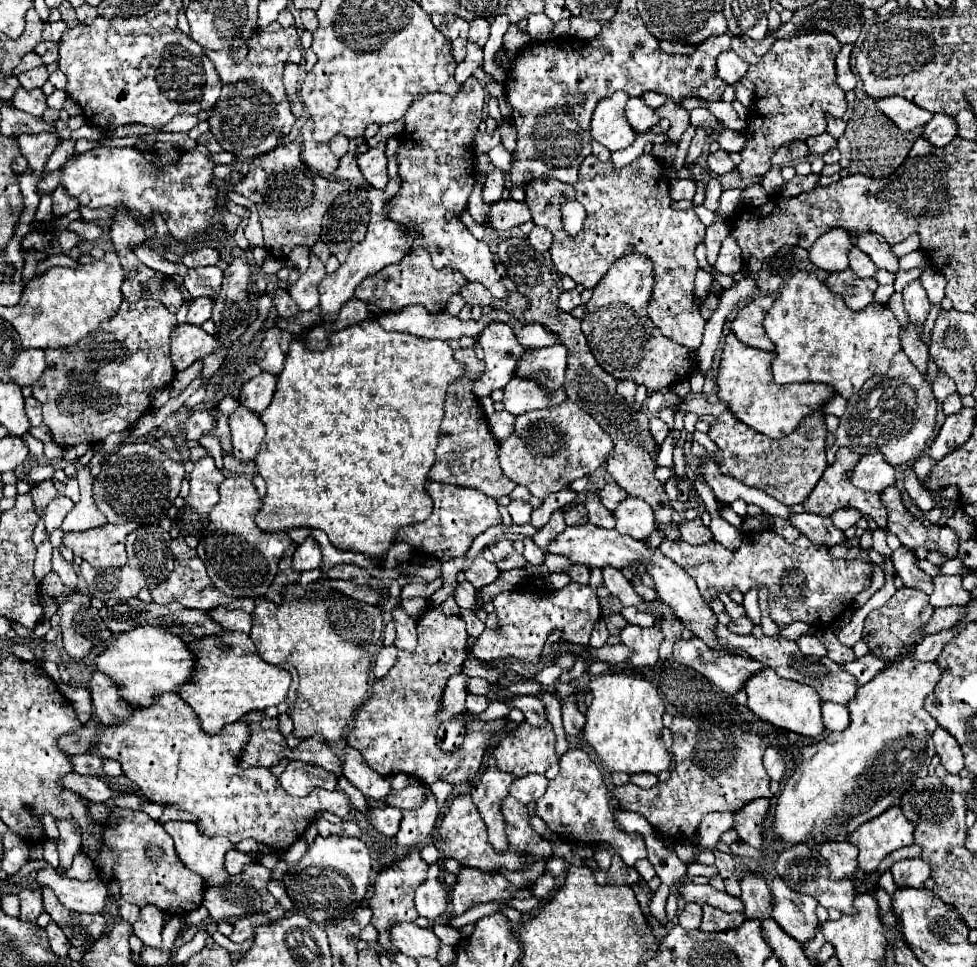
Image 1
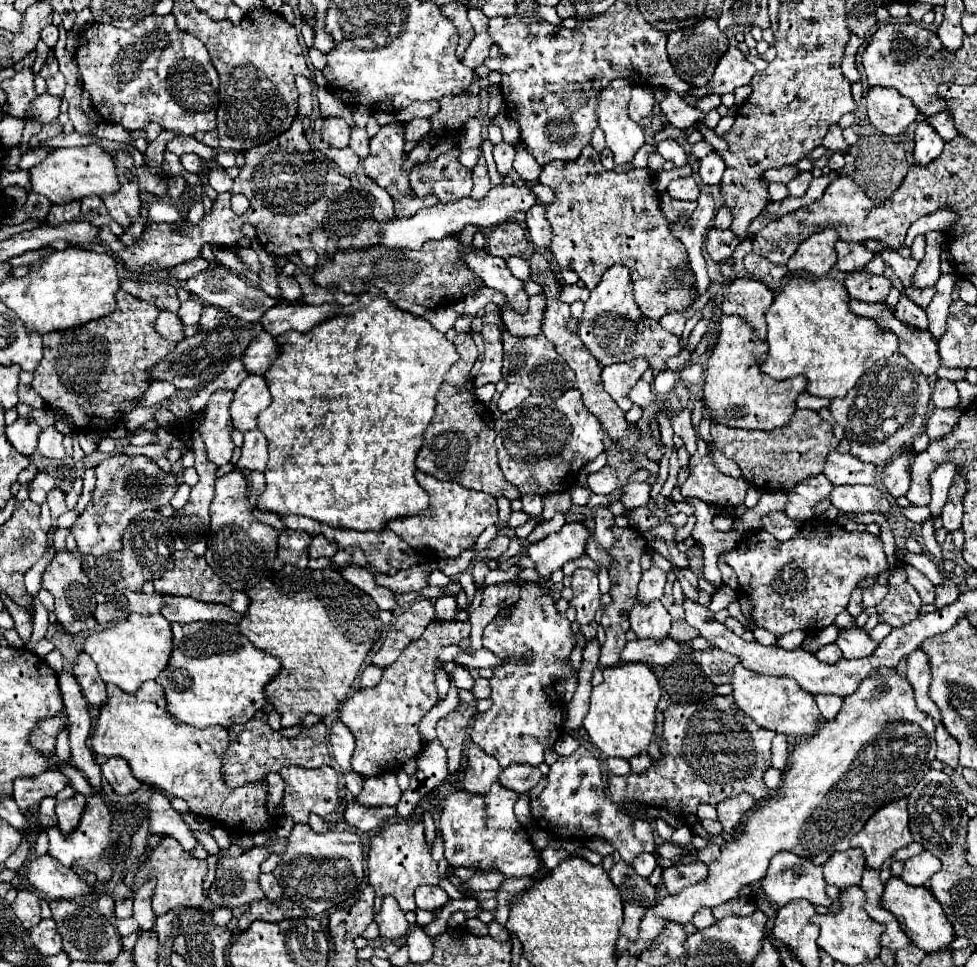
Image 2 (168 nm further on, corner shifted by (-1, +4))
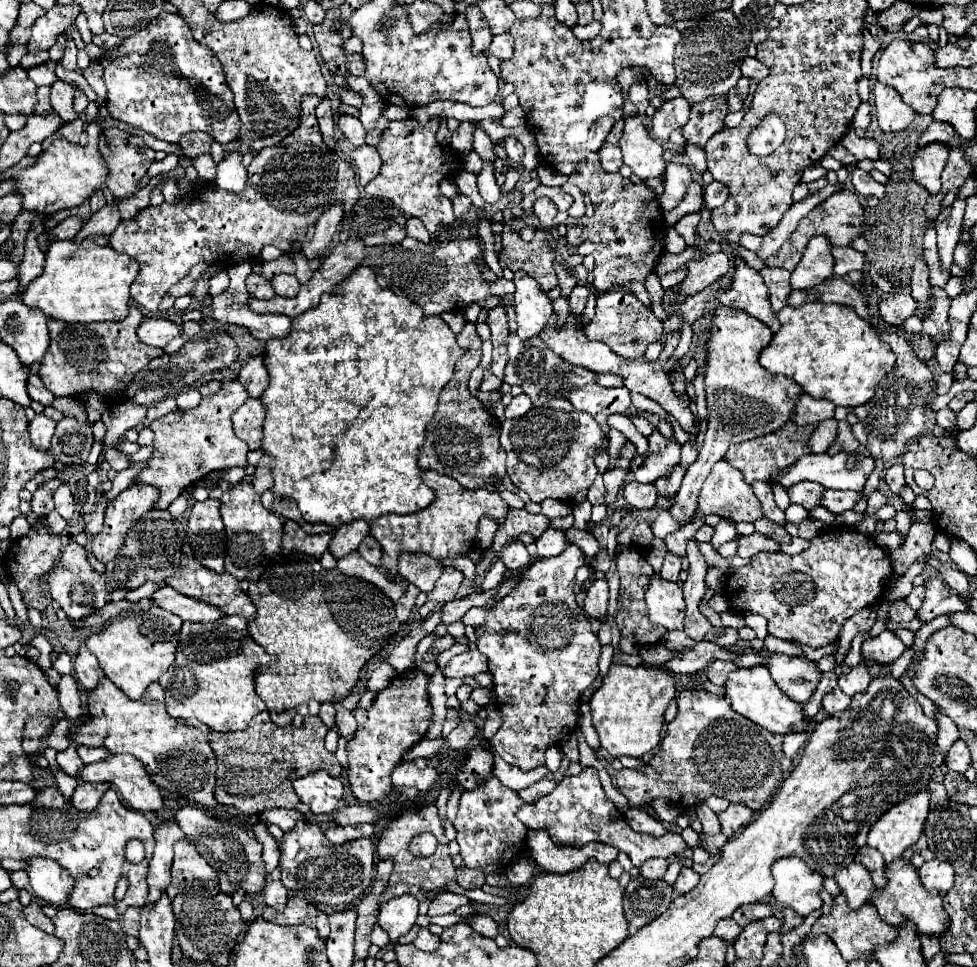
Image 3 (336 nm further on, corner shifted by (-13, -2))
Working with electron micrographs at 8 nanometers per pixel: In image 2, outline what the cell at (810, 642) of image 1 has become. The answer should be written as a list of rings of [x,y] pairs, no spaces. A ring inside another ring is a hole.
[[[831,643],[831,645],[825,645],[823,649],[819,649],[819,651],[815,653],[815,657],[817,657],[819,661],[823,661],[823,663],[837,663],[843,655],[841,655],[839,647],[835,647],[835,643]]]

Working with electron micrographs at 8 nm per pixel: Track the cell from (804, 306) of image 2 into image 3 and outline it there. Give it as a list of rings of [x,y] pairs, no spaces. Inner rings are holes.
[[[809,301],[801,307],[785,305],[777,313],[781,321],[781,329],[773,335],[771,347],[763,349],[759,363],[773,375],[785,375],[793,379],[797,385],[805,389],[815,399],[829,399],[835,405],[843,407],[857,407],[869,401],[875,393],[875,385],[883,379],[887,371],[895,365],[895,355],[887,347],[887,343],[881,341],[879,333],[867,325],[867,321],[859,319],[857,313],[847,305],[827,305],[821,301]]]

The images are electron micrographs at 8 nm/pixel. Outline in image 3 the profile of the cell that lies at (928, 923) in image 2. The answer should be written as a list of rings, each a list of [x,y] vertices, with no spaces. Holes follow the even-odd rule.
[[[899,859],[895,861],[895,865],[887,865],[887,879],[889,879],[887,887],[883,891],[875,891],[871,897],[871,903],[877,907],[885,923],[903,927],[905,923],[911,921],[917,925],[919,935],[933,935],[933,937],[941,937],[949,929],[949,917],[947,917],[947,911],[943,909],[941,895],[935,891],[923,889],[917,869],[909,861]]]

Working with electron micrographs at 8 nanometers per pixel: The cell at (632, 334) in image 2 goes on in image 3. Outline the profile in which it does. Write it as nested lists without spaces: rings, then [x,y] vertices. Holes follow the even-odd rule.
[[[613,287],[609,293],[603,293],[597,299],[597,313],[595,319],[585,325],[585,335],[589,339],[603,341],[611,347],[613,353],[625,359],[639,359],[645,355],[645,349],[651,343],[663,339],[663,323],[653,315],[649,307],[645,307],[633,293],[625,291],[623,287]]]

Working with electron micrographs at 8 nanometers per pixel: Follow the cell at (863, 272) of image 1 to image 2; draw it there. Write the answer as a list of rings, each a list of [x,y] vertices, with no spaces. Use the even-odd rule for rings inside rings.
[[[837,241],[835,251],[837,251],[835,269],[847,271],[847,273],[855,271],[855,269],[863,269],[873,259],[873,253],[869,249],[865,249],[861,243]]]

